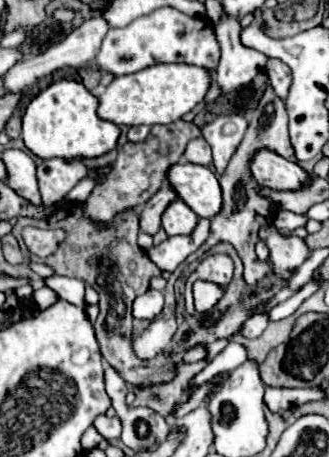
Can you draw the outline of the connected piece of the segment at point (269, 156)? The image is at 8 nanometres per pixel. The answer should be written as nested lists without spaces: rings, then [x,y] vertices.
[[[262,147],[262,151],[254,151],[250,157],[250,175],[258,185],[276,191],[290,191],[302,189],[302,185],[308,183],[310,173],[276,151],[266,151],[266,147]]]

